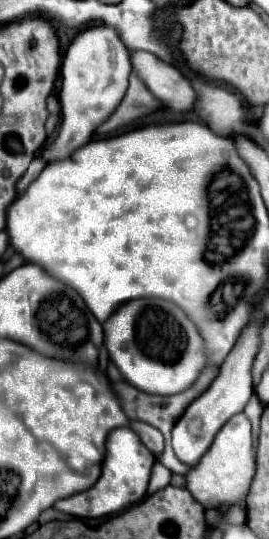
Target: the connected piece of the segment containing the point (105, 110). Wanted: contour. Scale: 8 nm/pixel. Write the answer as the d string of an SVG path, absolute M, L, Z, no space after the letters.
M98 25L76 35L62 63L62 89L60 89L62 121L58 137L42 153L46 161L60 159L60 153L72 153L92 139L96 127L102 125L116 111L118 103L124 99L130 71L132 67L128 59L128 49L124 47L124 43L120 41L118 33L112 27Z

